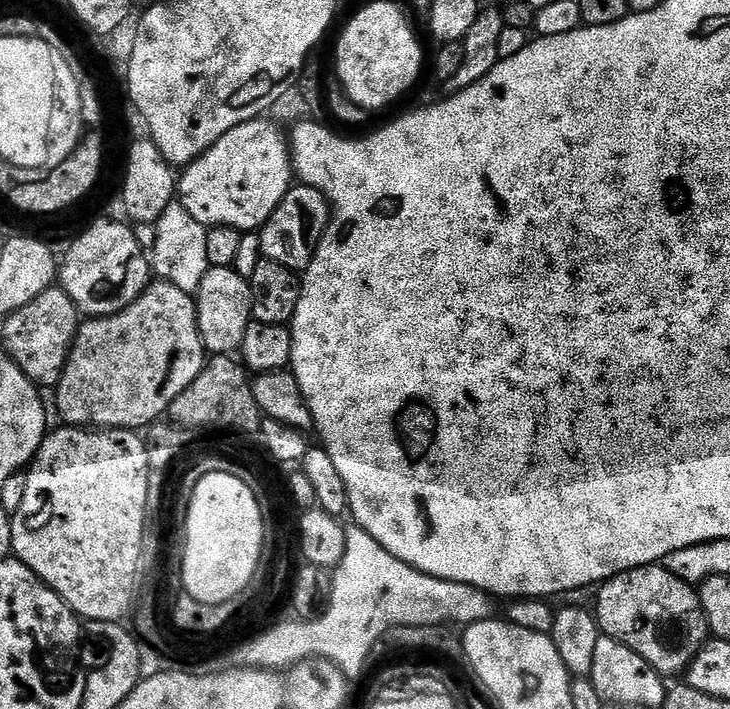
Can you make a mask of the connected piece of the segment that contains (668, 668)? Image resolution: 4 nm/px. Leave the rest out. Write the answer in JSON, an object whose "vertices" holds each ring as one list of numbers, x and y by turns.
{"vertices":[[649,566,646,568,635,568,629,572,623,572,615,576,613,580,604,581,600,592,596,596,596,608,594,607,594,615,597,622,600,623,601,633,615,640,621,640,626,646,630,646,630,650,637,652,642,658,646,658,646,662,650,662,650,666,654,666,654,670,660,673,665,678,671,678,685,671,688,665,692,663,692,660,700,653,700,649,708,643,710,639,710,633,708,630,708,619,704,616,704,611,700,605,700,593,693,585,687,584,684,580,678,579,673,572,667,572,663,566]]}

